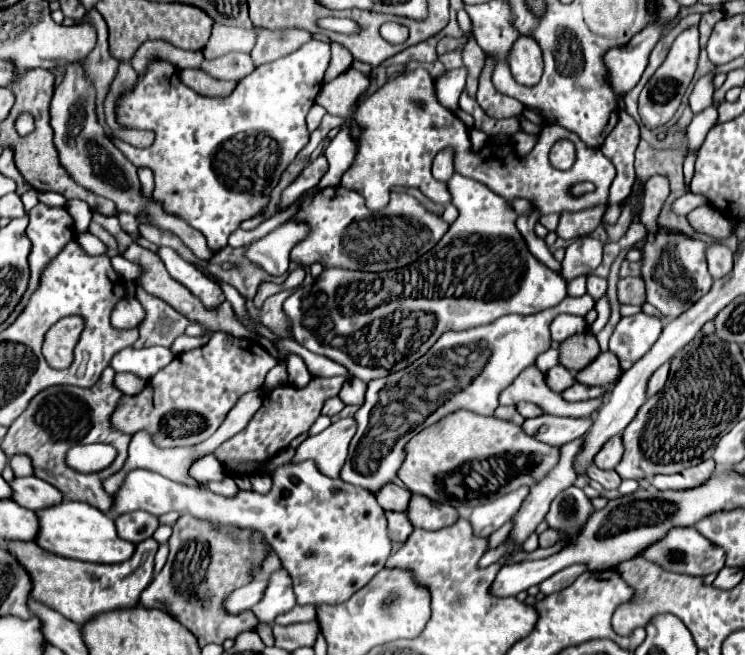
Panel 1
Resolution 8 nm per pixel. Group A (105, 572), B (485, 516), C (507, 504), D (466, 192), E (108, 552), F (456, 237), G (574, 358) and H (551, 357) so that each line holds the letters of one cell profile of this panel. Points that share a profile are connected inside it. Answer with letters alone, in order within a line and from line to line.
A
B C
D F
E
G
H

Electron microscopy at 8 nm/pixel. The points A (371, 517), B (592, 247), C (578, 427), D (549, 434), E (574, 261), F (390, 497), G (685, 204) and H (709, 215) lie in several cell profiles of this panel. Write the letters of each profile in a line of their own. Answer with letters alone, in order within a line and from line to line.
A
B E
C D
F
G
H

